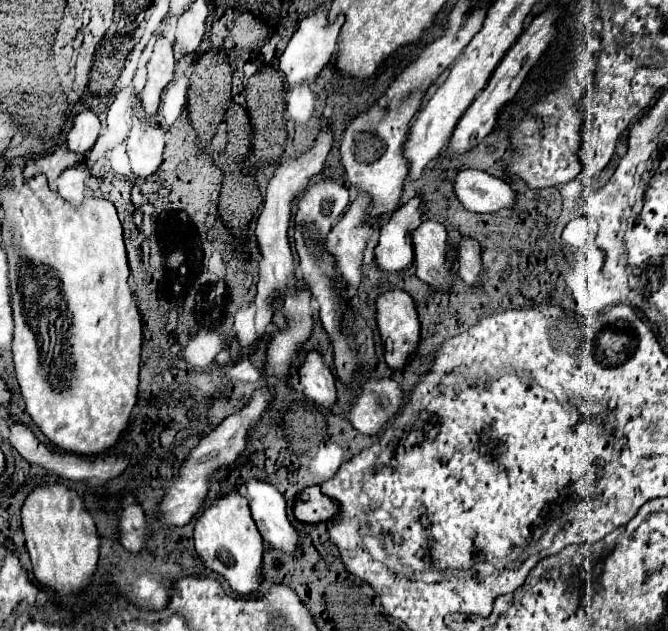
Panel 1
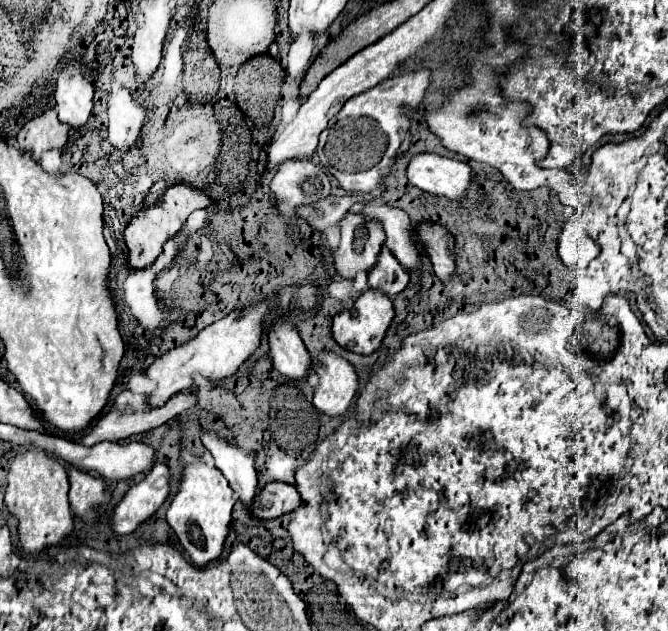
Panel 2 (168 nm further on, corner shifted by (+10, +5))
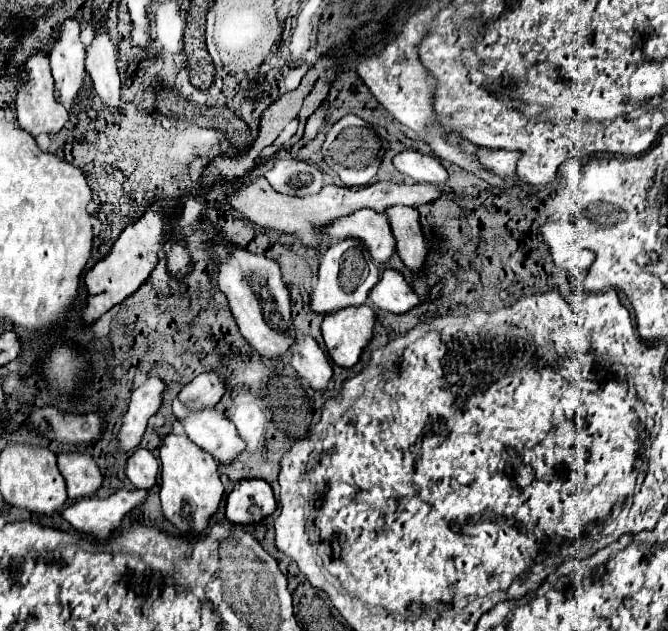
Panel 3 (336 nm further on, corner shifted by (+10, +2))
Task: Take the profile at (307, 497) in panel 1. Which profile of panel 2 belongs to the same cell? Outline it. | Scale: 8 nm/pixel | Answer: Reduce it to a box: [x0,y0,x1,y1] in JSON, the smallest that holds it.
[251,482,301,518]

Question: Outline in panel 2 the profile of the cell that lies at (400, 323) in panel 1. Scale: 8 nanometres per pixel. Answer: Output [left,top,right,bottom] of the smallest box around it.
[333,290,395,354]

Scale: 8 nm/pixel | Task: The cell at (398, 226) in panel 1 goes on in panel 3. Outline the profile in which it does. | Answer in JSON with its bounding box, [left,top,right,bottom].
[369,269,443,313]

